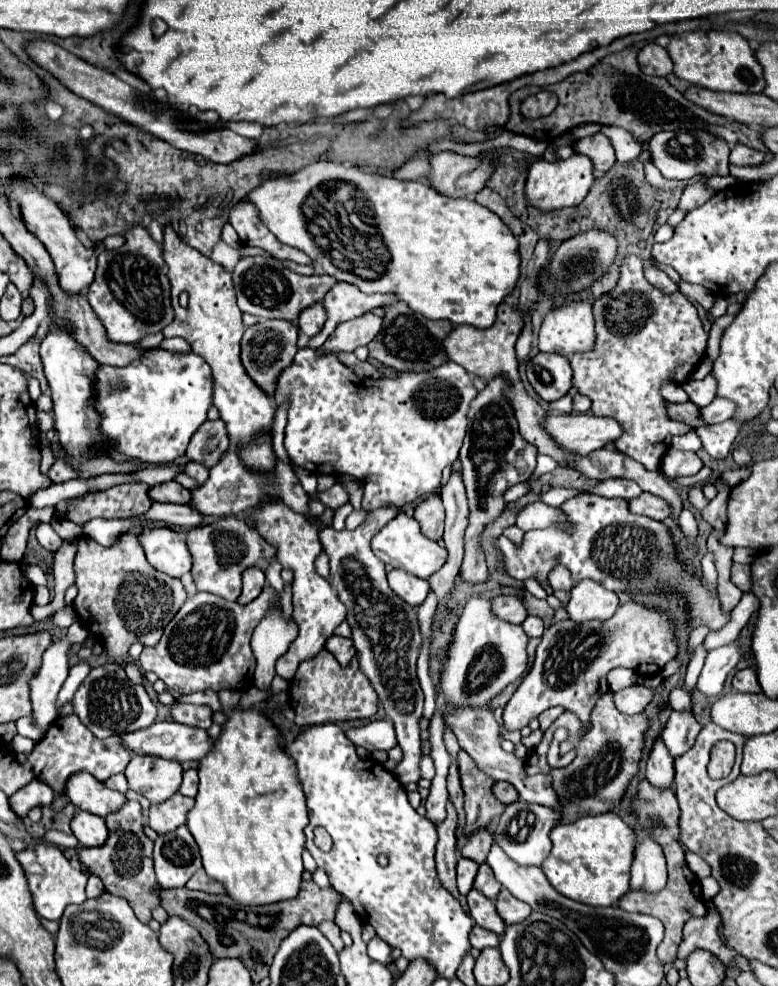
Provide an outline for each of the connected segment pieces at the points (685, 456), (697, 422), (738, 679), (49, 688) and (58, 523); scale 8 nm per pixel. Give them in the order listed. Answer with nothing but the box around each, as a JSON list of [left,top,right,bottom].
[[660,448,702,480],[668,402,706,428],[732,668,760,692],[32,622,88,732],[50,514,82,540]]

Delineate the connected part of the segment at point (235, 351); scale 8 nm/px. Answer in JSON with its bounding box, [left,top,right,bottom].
[164,224,278,476]

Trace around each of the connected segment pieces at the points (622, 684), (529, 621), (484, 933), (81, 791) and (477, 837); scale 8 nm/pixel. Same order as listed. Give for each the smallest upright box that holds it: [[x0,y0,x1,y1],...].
[[608,668,638,692],[522,616,544,638],[470,926,500,950],[66,772,126,818],[460,826,492,864]]

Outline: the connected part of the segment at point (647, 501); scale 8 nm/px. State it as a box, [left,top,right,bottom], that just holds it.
[630,492,672,520]

